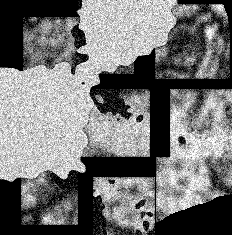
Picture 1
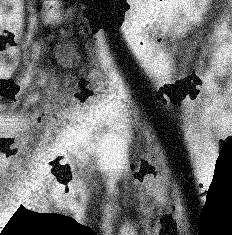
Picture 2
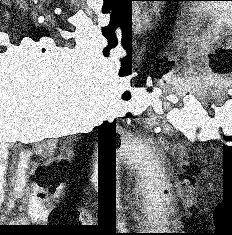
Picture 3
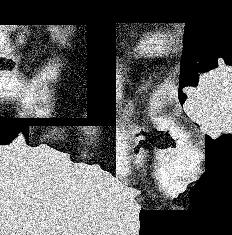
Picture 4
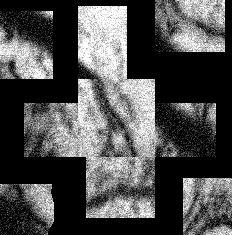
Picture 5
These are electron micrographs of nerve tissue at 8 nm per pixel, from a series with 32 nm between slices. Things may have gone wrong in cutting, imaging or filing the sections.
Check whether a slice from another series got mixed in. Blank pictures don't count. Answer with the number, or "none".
1

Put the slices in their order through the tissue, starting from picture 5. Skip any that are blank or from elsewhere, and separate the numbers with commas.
5, 2, 3, 4

